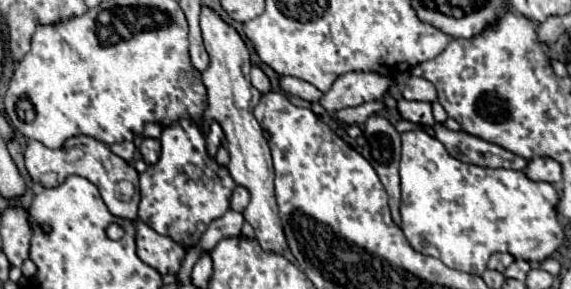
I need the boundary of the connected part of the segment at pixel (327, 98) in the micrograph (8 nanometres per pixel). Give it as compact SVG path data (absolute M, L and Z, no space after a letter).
M351 71L341 75L333 87L321 97L321 105L329 111L341 111L347 107L359 107L365 101L381 99L391 87L391 79L371 71Z

